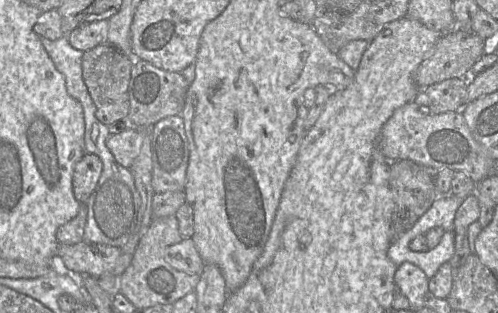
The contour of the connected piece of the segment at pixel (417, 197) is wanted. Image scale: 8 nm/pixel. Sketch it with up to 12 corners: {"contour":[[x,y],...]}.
{"contour":[[411,160],[390,163],[395,202],[392,242],[439,196],[434,171]]}

